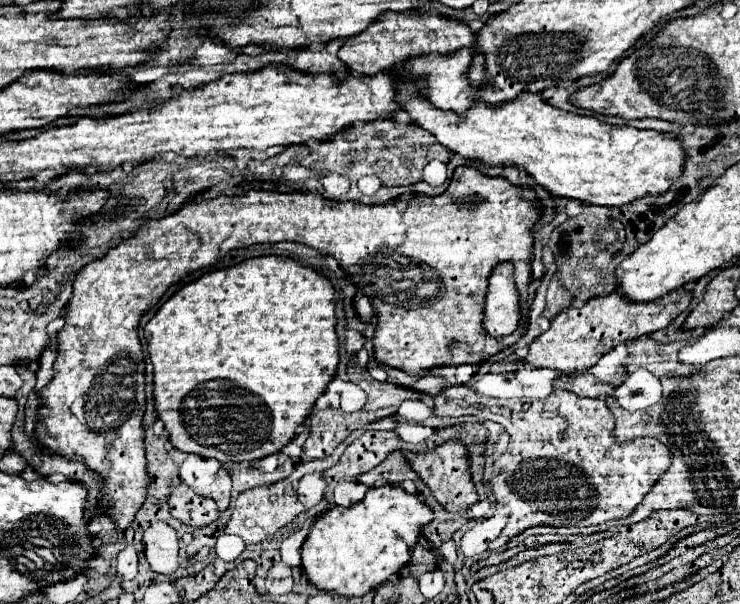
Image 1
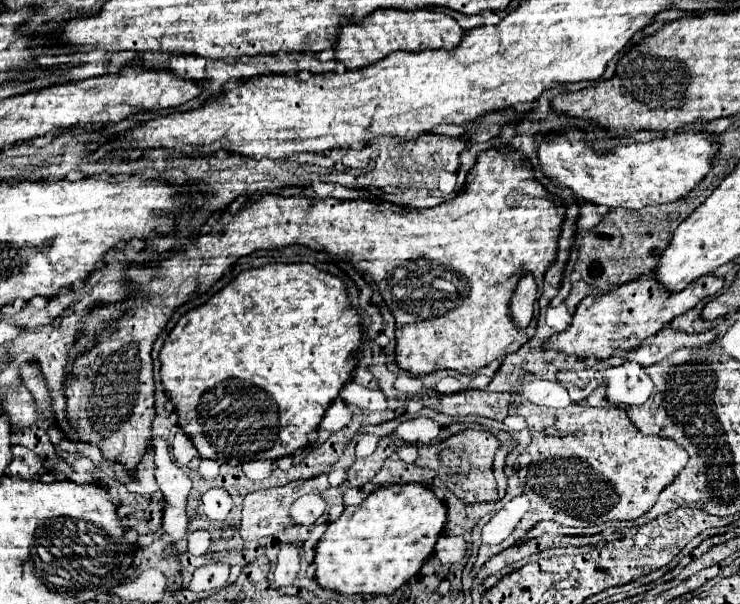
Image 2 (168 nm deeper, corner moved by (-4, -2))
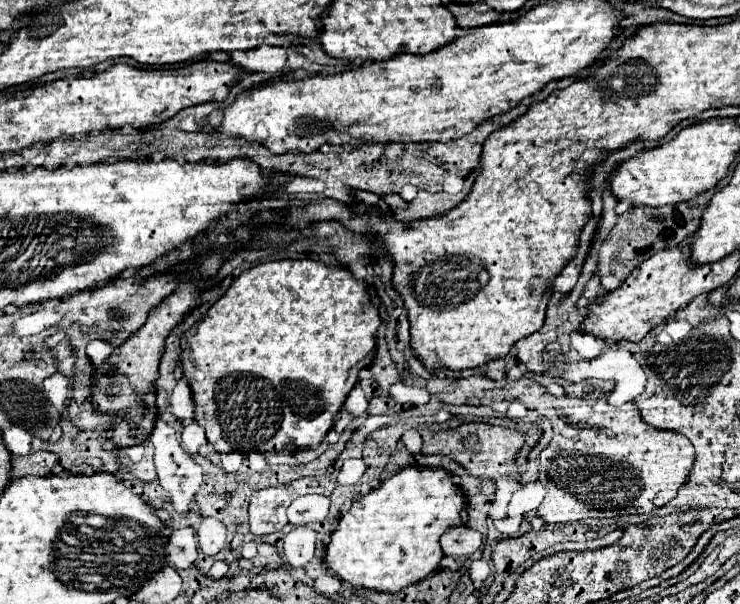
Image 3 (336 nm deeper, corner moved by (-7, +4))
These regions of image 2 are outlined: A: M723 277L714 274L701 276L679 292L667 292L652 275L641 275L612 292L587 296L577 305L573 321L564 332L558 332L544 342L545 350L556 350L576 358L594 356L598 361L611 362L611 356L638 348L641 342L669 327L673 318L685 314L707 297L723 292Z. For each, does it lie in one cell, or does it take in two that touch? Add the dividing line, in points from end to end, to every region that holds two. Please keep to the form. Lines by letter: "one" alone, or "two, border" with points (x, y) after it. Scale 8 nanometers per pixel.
A: one

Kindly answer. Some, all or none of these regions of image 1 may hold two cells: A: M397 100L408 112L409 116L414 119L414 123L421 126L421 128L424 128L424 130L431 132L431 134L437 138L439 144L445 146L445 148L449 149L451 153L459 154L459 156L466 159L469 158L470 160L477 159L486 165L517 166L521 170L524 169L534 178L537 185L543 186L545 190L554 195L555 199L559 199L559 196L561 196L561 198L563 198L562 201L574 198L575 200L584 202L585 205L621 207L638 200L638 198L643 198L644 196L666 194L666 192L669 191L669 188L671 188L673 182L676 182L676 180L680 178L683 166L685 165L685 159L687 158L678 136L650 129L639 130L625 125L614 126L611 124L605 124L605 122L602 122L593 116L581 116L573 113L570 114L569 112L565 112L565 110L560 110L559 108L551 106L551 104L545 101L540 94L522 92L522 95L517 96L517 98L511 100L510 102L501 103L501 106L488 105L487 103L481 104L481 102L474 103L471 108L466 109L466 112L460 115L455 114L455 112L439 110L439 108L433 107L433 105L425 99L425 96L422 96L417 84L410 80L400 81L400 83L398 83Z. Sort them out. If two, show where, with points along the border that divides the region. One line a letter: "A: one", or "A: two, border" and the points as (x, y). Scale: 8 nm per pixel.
A: one

